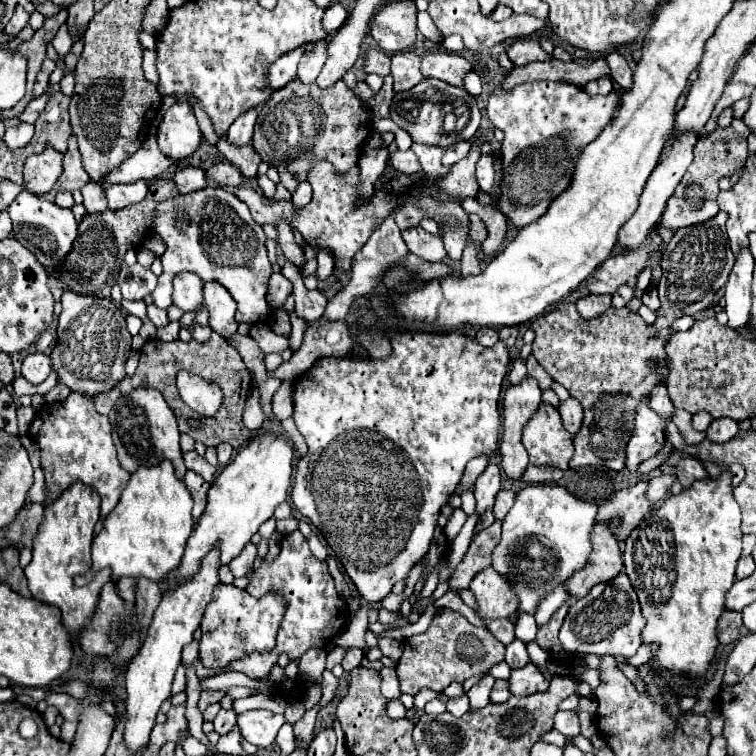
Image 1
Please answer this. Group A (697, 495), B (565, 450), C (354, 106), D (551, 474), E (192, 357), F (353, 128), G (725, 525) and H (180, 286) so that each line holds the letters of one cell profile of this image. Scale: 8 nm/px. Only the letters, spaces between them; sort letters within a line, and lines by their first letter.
A G
B
C F
D
E
H

